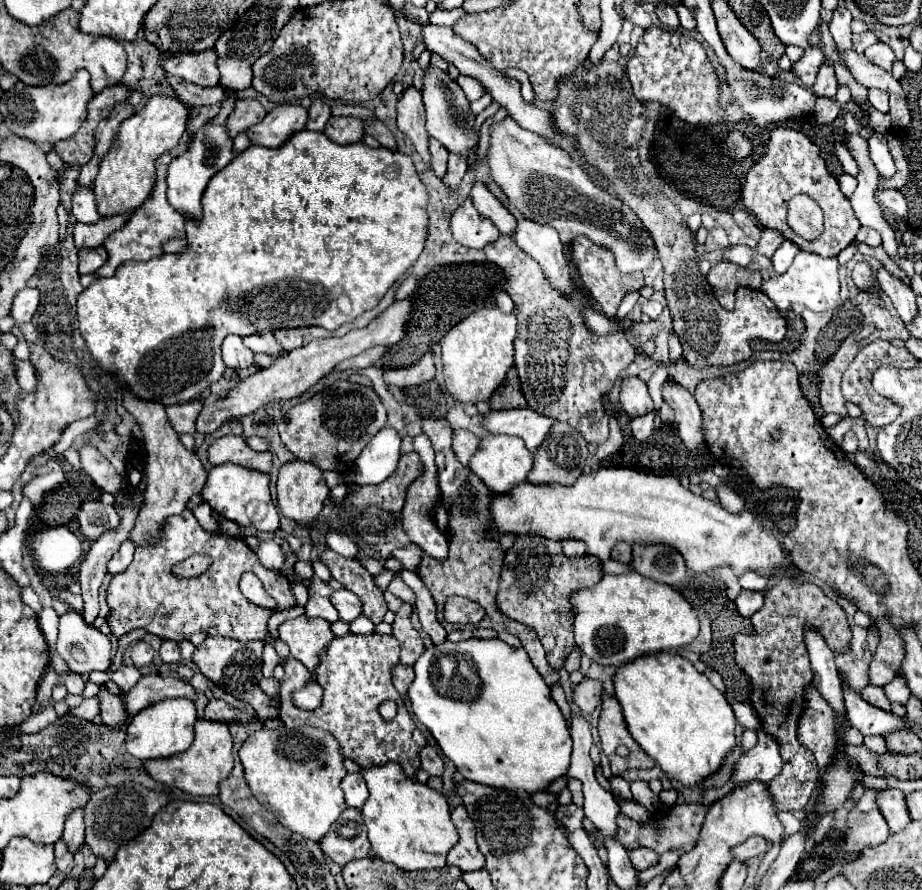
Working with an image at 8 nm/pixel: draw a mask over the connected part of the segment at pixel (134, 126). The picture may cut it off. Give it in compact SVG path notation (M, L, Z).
M160 94L150 96L142 110L138 110L120 124L110 150L100 162L100 170L94 180L94 192L100 216L112 216L136 210L146 202L156 182L154 160L160 154L170 152L172 148L178 146L182 134L186 132L186 124L188 124L188 108L178 98Z

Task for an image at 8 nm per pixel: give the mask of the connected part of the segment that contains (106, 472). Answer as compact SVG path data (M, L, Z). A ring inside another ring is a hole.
M90 444L82 446L80 460L82 460L82 468L86 470L86 474L94 480L94 484L98 488L102 488L104 492L110 492L110 494L118 494L118 490L122 486L122 476L116 474L112 464L94 446L90 446Z

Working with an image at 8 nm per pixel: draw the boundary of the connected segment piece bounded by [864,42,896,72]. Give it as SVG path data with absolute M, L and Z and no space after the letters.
M884 42L874 44L874 46L868 48L868 52L864 52L864 54L866 54L866 58L868 58L870 62L874 62L876 66L880 66L880 68L886 70L886 72L892 70L892 64L894 64L894 60L896 60L894 52L892 52L892 50L888 48L888 44L884 44Z

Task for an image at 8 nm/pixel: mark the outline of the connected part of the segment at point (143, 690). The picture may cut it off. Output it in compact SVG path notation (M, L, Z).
M144 676L138 684L124 694L124 706L128 716L138 714L142 708L168 700L168 698L196 698L194 688L180 678L164 678L164 676Z

